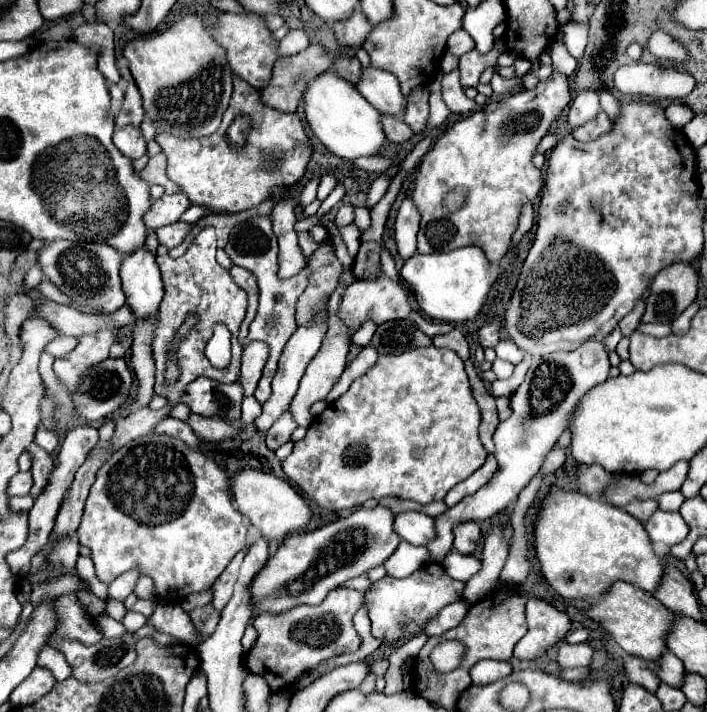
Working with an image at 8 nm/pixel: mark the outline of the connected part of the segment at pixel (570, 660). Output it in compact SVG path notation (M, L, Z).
M588 642L582 644L562 644L558 652L558 664L560 668L576 668L576 666L588 666L592 660L592 646Z

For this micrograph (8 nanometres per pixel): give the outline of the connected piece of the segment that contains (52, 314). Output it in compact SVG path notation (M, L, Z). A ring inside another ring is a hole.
M46 300L38 306L36 316L48 318L52 326L58 326L60 334L68 336L80 336L80 334L92 334L102 328L122 328L130 322L134 322L132 312L128 312L128 306L122 306L120 310L112 314L82 314L74 308L56 304L52 300Z

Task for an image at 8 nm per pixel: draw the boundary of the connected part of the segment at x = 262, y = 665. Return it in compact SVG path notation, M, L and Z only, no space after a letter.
M336 588L318 606L300 604L282 614L258 614L252 622L258 630L258 638L252 650L246 654L248 672L266 678L270 690L280 692L292 686L300 674L318 666L320 662L338 654L356 652L360 642L356 642L352 618L362 606L362 596L364 592L352 588Z

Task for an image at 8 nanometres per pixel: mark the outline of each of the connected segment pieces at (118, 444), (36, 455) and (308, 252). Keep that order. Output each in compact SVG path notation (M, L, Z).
M148 406L128 414L126 418L118 418L116 420L116 430L114 430L114 436L112 436L112 446L116 450L120 450L124 444L128 444L130 440L136 440L140 436L146 436L152 432L152 426L156 426L158 422L168 417L172 406L164 406L159 410L150 410Z
M36 444L28 446L28 452L32 454L32 476L34 476L34 486L30 490L32 498L38 498L40 492L46 488L50 474L54 472L54 462L48 452L40 450Z
M308 231L300 232L297 236L302 254L304 254L306 262L308 262L308 260L310 260L310 256L312 256L312 252L318 248L318 242L314 242L314 238L309 236Z

